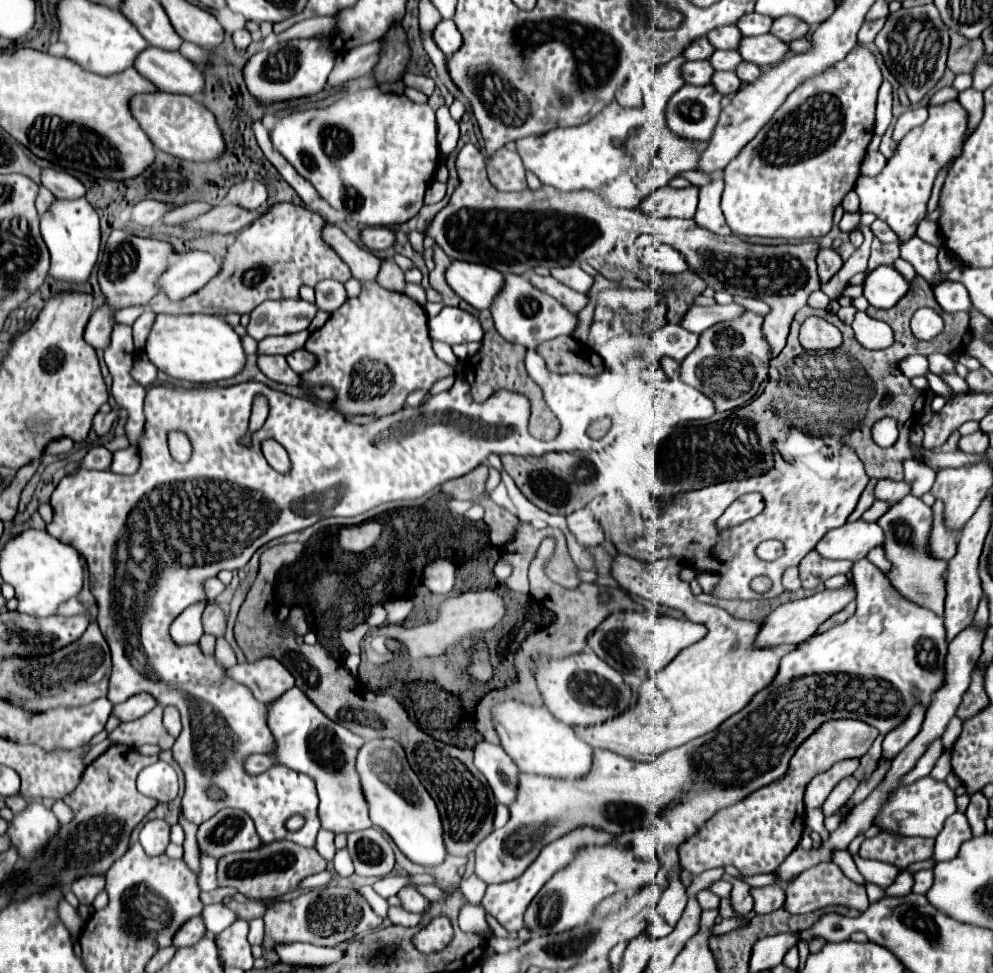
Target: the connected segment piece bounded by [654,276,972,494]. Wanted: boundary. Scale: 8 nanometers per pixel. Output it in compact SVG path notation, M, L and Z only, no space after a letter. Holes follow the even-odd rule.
M922 276L914 278L910 292L896 306L888 310L870 306L870 316L890 324L890 328L894 330L894 344L884 350L862 348L852 338L852 328L844 324L838 316L832 316L824 309L804 306L794 316L782 352L770 362L768 384L764 392L748 406L734 410L724 420L706 424L684 422L674 426L664 444L654 446L656 478L664 484L666 490L678 494L686 492L688 488L704 488L706 484L760 476L774 466L774 448L786 462L793 462L796 458L810 457L810 452L816 452L822 446L838 448L842 444L850 444L856 450L858 458L864 462L870 478L904 480L902 462L906 458L912 458L912 452L908 448L908 432L918 420L914 416L922 416L926 396L922 390L910 384L910 380L900 372L898 364L906 356L914 354L963 352L972 342L972 336L968 336L968 312L946 314L946 328L934 340L922 342L914 338L914 334L910 332L910 318L922 306L940 312L940 306L932 294L932 286L926 284ZM810 316L819 316L828 322L834 322L834 326L840 328L844 344L834 350L812 350L804 354L805 350L798 339L799 329ZM886 392L890 392L894 398L888 406L882 406L882 396ZM886 416L894 418L900 430L900 440L892 448L880 448L872 440L870 432L872 426Z

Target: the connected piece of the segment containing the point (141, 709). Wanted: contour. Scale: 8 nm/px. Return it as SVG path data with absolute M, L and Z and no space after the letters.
M140 692L140 694L128 698L126 702L116 704L114 710L112 710L112 714L116 714L120 718L120 722L130 722L130 720L136 720L136 718L144 716L154 706L156 706L156 698L152 694Z

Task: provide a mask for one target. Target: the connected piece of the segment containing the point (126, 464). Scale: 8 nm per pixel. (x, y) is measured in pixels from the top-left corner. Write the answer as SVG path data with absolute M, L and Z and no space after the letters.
M124 448L124 450L116 450L114 452L114 460L110 470L114 470L116 474L134 474L140 466L140 456L138 456L138 448Z

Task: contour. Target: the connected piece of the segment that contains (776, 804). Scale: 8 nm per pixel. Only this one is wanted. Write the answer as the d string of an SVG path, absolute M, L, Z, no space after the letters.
M828 720L816 732L812 732L794 752L788 772L774 780L772 784L760 788L750 798L740 800L730 808L716 812L700 830L698 836L692 836L680 848L682 868L700 874L708 868L718 866L736 866L744 876L774 872L784 858L798 846L804 832L804 806L802 796L808 782L832 768L834 762L848 758L862 758L872 742L876 740L878 730L870 728L860 720Z

